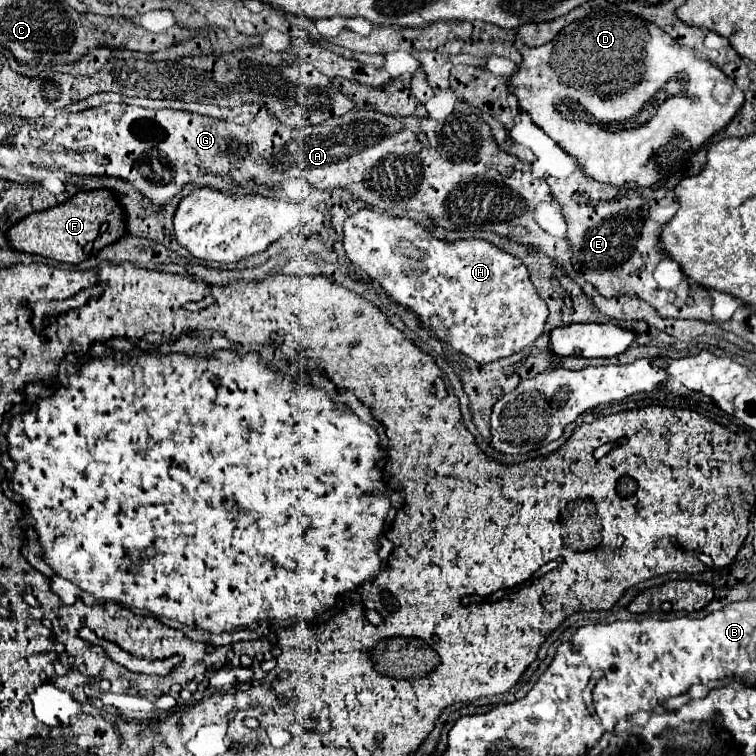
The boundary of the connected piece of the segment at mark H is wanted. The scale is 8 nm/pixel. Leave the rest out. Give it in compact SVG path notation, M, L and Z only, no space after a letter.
M364 207L348 218L343 230L348 259L380 283L394 301L410 307L422 319L422 325L432 329L440 341L450 343L474 361L492 363L508 357L522 351L542 335L548 307L530 281L530 271L516 255L506 253L494 243L486 239L460 239L452 243L440 241L424 225L412 219L392 217L370 207Z

